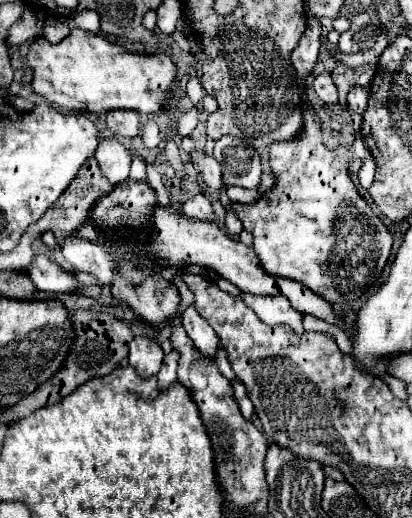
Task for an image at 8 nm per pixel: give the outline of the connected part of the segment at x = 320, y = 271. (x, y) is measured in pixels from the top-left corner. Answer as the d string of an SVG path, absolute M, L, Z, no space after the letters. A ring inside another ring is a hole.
M308 18L308 28L300 38L298 46L290 54L290 62L296 68L296 82L302 92L302 102L300 102L302 130L294 140L270 144L270 168L276 178L274 186L260 200L252 204L230 202L226 206L226 212L234 212L244 224L244 230L248 230L254 236L254 252L258 254L266 274L300 282L330 304L346 304L358 298L368 286L372 286L376 276L384 270L392 248L392 236L388 228L378 220L372 206L358 194L354 182L350 180L350 170L348 170L350 162L370 158L370 150L366 148L364 140L358 136L354 144L338 146L332 150L322 144L320 116L306 102L306 88L316 68L318 50L320 50L320 22L316 18Z

